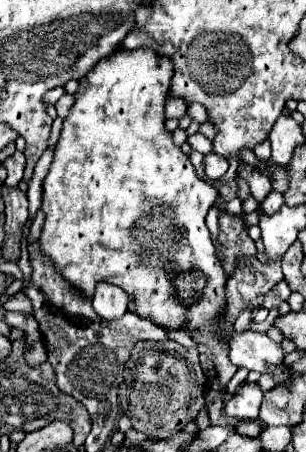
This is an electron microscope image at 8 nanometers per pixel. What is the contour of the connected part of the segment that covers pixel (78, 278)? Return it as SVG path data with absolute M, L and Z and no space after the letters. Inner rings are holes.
M137 47L115 51L79 79L79 89L73 95L75 103L63 121L53 163L43 183L41 209L47 217L39 241L41 251L53 257L57 271L67 281L73 281L77 289L85 289L89 297L93 295L97 281L109 281L127 293L130 312L147 317L161 327L193 329L213 321L225 307L227 277L205 225L205 215L219 191L195 175L189 155L173 143L171 133L165 129L165 101L169 97L171 77L173 63L167 55L155 53L149 47ZM153 209L165 213L165 217L149 217ZM191 267L197 267L207 275L207 287L195 305L181 307L171 277Z

